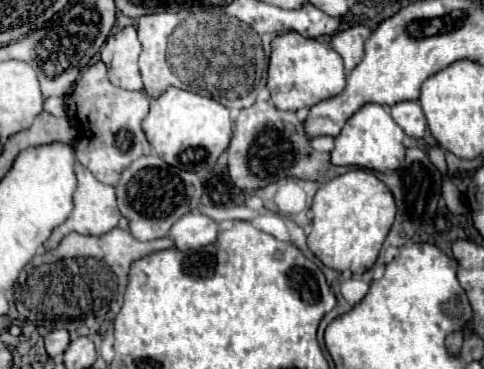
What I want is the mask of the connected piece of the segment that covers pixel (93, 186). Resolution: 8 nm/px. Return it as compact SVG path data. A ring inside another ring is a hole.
M80 163L76 165L76 177L78 177L78 189L74 193L74 211L70 213L70 217L62 225L58 225L52 231L52 235L48 239L48 247L56 247L58 239L62 239L64 235L68 235L72 231L80 233L80 235L104 235L104 233L108 233L110 229L114 229L118 225L120 211L118 211L118 205L116 205L116 191L114 191L114 187L100 183Z

